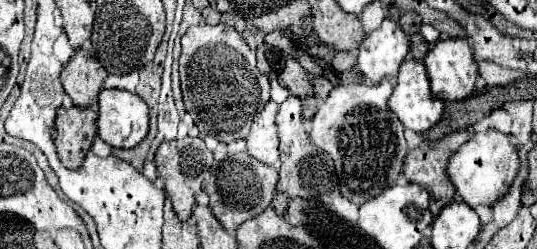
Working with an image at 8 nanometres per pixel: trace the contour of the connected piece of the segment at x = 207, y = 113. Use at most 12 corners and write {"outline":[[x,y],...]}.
{"outline":[[223,23],[189,27],[183,103],[199,131],[245,139],[269,101],[255,51]]}

